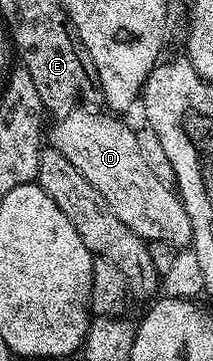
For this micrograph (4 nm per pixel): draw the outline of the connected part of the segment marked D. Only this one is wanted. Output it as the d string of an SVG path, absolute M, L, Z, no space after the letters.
M104 111L72 112L65 114L70 116L62 115L62 120L50 132L48 129L47 140L51 147L64 154L75 170L103 194L103 202L115 210L115 218L119 218L123 226L147 242L167 242L178 250L188 249L193 242L191 218L187 218L180 195L170 185L159 182L148 168L139 151L136 131L121 121L124 119Z

